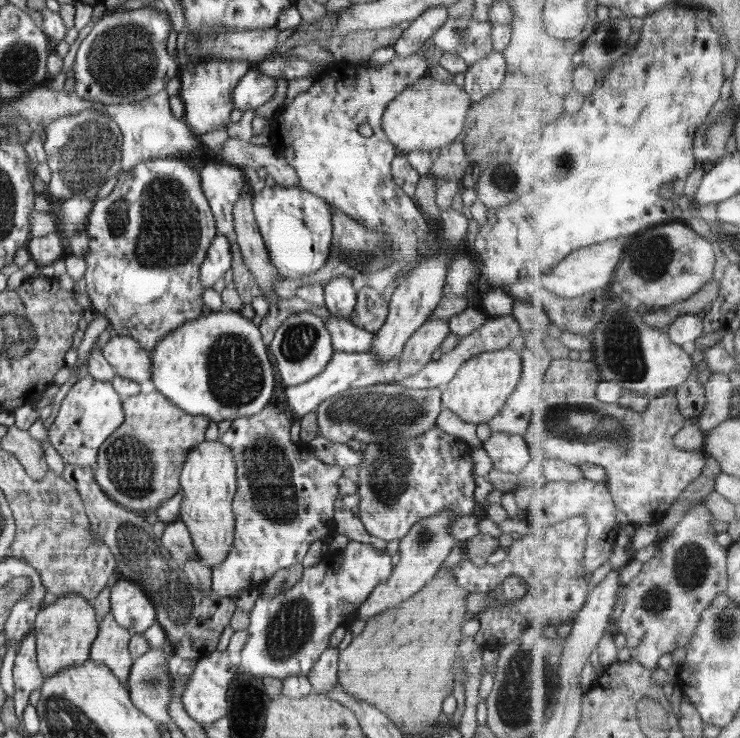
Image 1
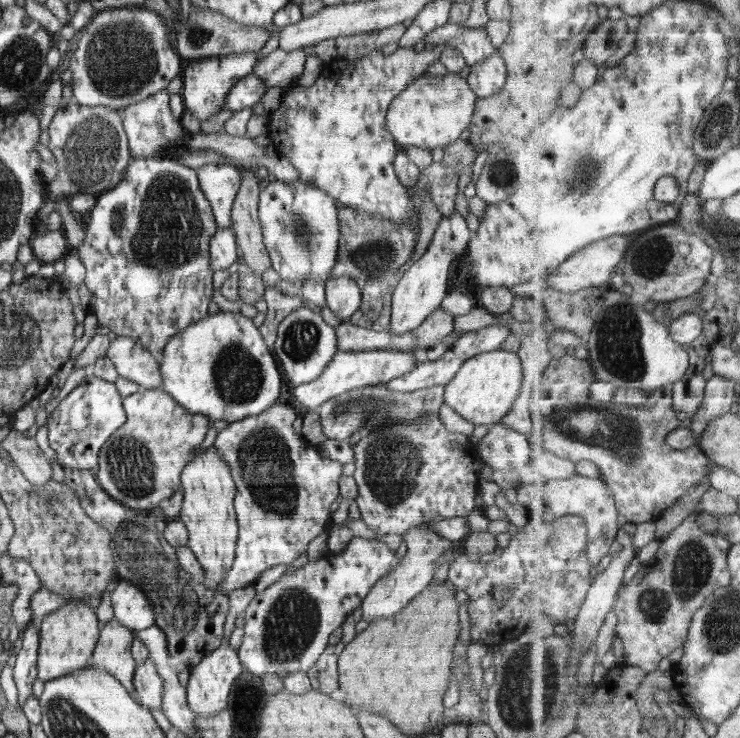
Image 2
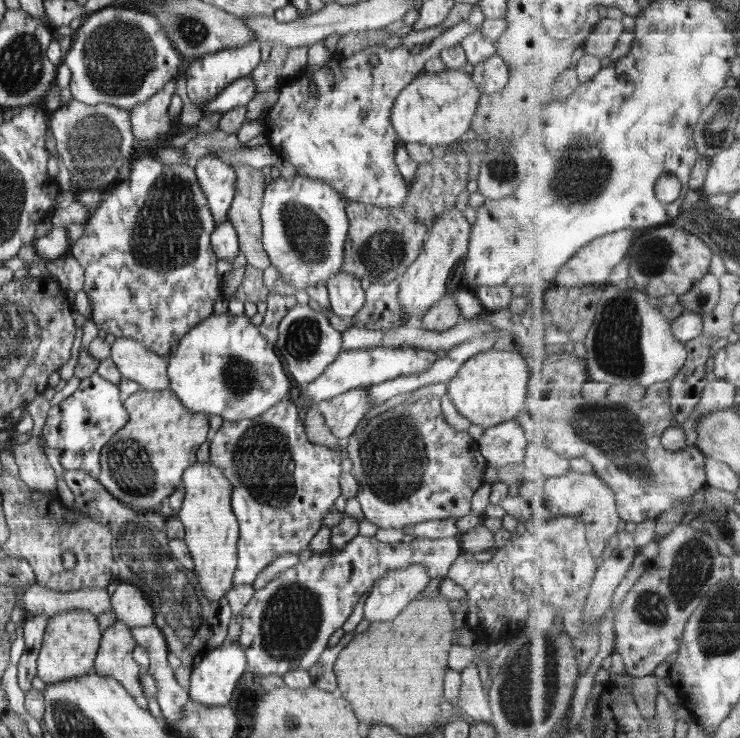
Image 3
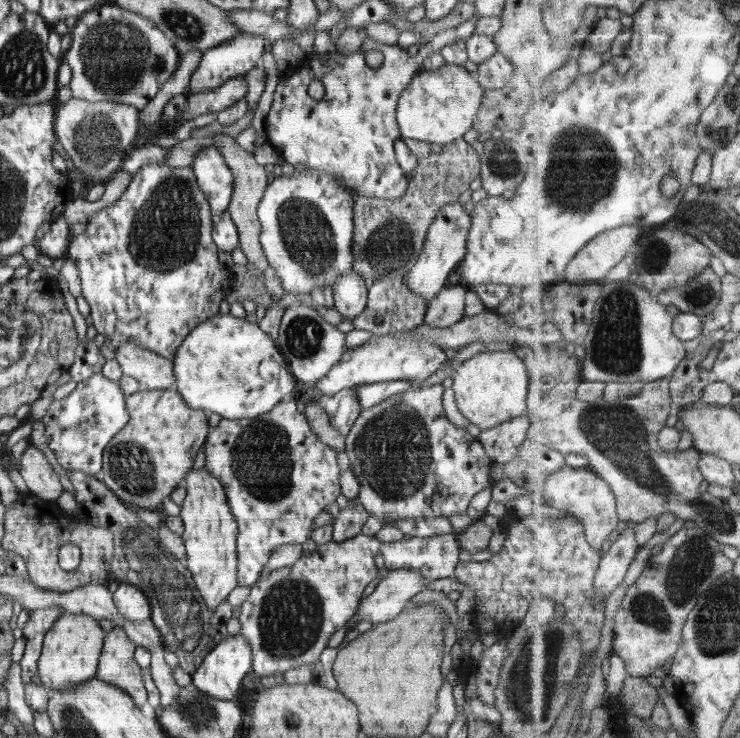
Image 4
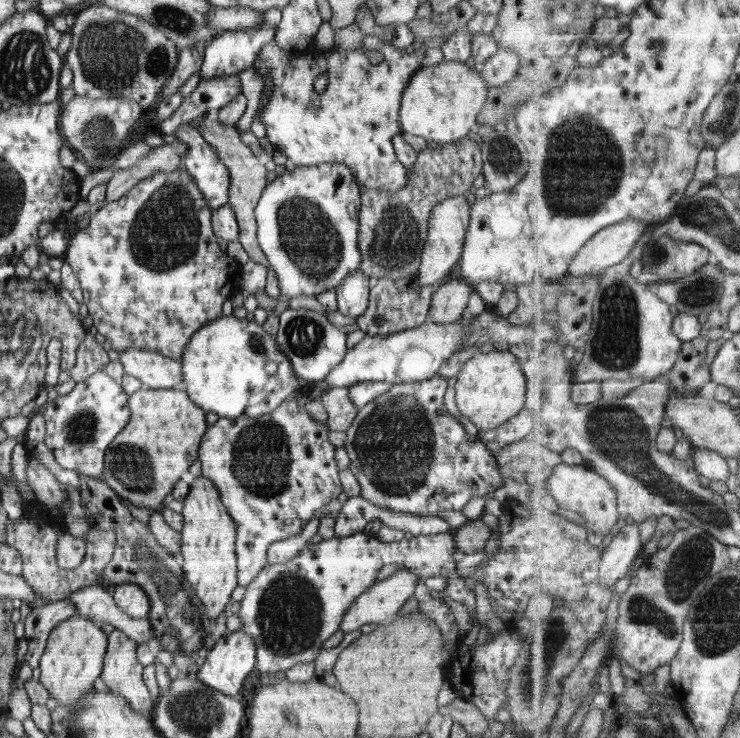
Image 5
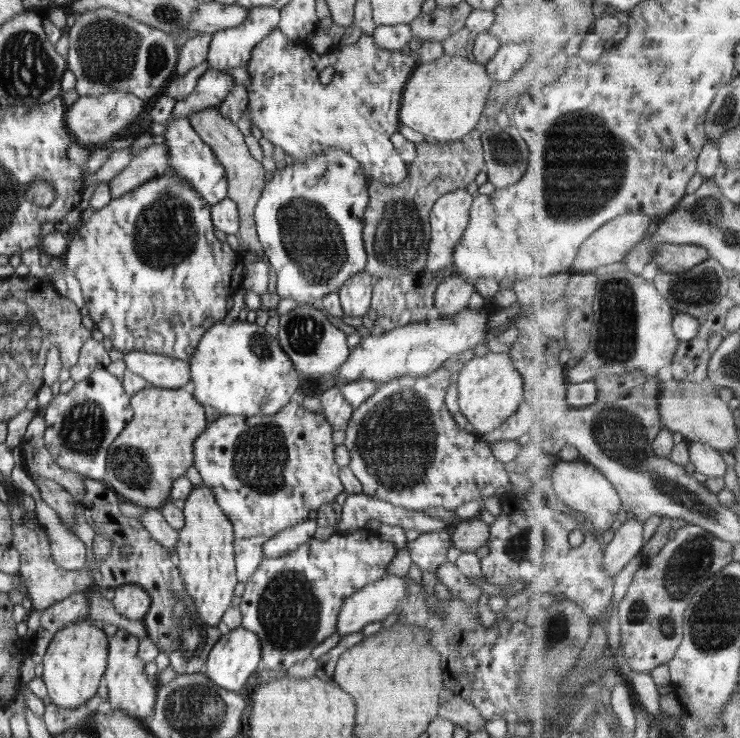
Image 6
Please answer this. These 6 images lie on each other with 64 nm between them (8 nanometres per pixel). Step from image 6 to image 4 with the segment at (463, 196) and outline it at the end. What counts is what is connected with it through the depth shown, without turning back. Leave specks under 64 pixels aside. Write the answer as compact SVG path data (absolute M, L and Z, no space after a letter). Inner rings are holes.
M459 200L446 204L436 213L427 230L426 240L416 264L405 274L405 283L413 294L423 296L426 303L430 304L431 300L446 287L448 274L452 272L452 268L458 268L466 254L470 227L471 217Z

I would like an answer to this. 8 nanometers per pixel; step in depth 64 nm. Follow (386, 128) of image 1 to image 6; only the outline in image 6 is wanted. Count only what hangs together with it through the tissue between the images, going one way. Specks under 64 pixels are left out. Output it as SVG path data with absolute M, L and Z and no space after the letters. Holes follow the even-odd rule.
M442 54L442 57L430 63L418 64L407 78L402 90L399 122L438 141L461 139L474 130L483 117L493 84L486 66L469 62L467 58Z

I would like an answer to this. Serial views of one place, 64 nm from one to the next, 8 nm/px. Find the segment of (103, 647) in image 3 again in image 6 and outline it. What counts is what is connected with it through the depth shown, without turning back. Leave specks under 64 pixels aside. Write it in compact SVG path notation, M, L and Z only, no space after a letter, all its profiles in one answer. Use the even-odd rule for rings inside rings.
M118 629L118 632L109 638L107 665L103 677L106 678L111 708L123 710L126 714L146 722L153 715L158 686L152 685L144 673L145 662L138 656L139 646L138 637Z

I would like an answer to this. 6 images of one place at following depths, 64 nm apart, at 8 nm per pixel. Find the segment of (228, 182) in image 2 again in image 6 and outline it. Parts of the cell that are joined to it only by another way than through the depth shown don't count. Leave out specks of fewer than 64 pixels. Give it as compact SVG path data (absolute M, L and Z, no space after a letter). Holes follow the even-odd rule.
M171 116L164 122L166 127L166 150L168 150L168 172L184 177L206 199L211 206L227 197L227 174L214 156L214 152L199 137L187 118Z

